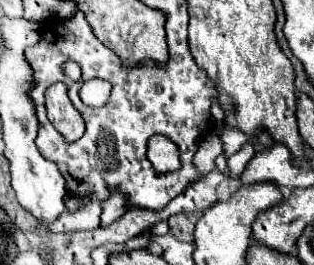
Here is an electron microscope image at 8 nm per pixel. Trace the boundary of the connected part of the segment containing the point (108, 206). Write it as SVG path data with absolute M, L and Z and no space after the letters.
M109 190L109 197L106 200L102 200L102 215L100 217L100 226L104 226L104 224L110 224L112 220L116 220L116 218L120 218L124 212L126 212L126 208L128 208L128 202L126 202L126 198L120 194L120 190Z

